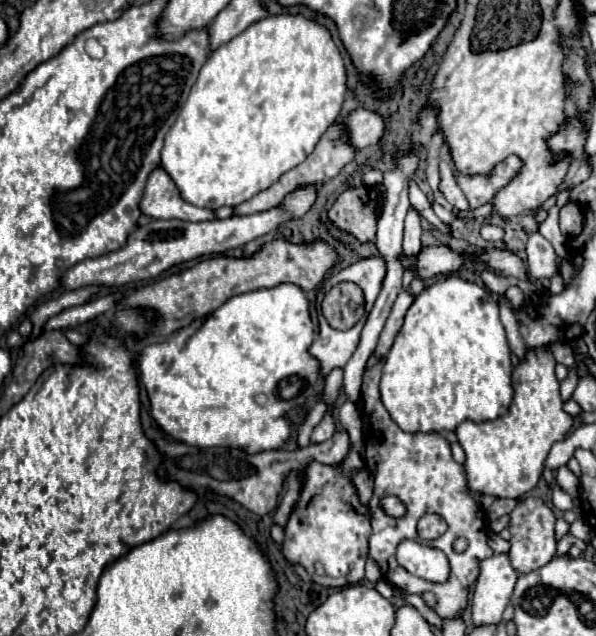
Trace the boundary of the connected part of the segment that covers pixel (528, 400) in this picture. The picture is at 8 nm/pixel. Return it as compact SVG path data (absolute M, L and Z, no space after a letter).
M549 347L527 349L525 357L513 369L515 397L509 413L485 423L465 421L457 427L457 437L465 449L465 471L469 489L479 495L523 497L541 479L543 461L553 443L561 441L573 427L573 417L563 411L559 381L555 377L555 359Z

